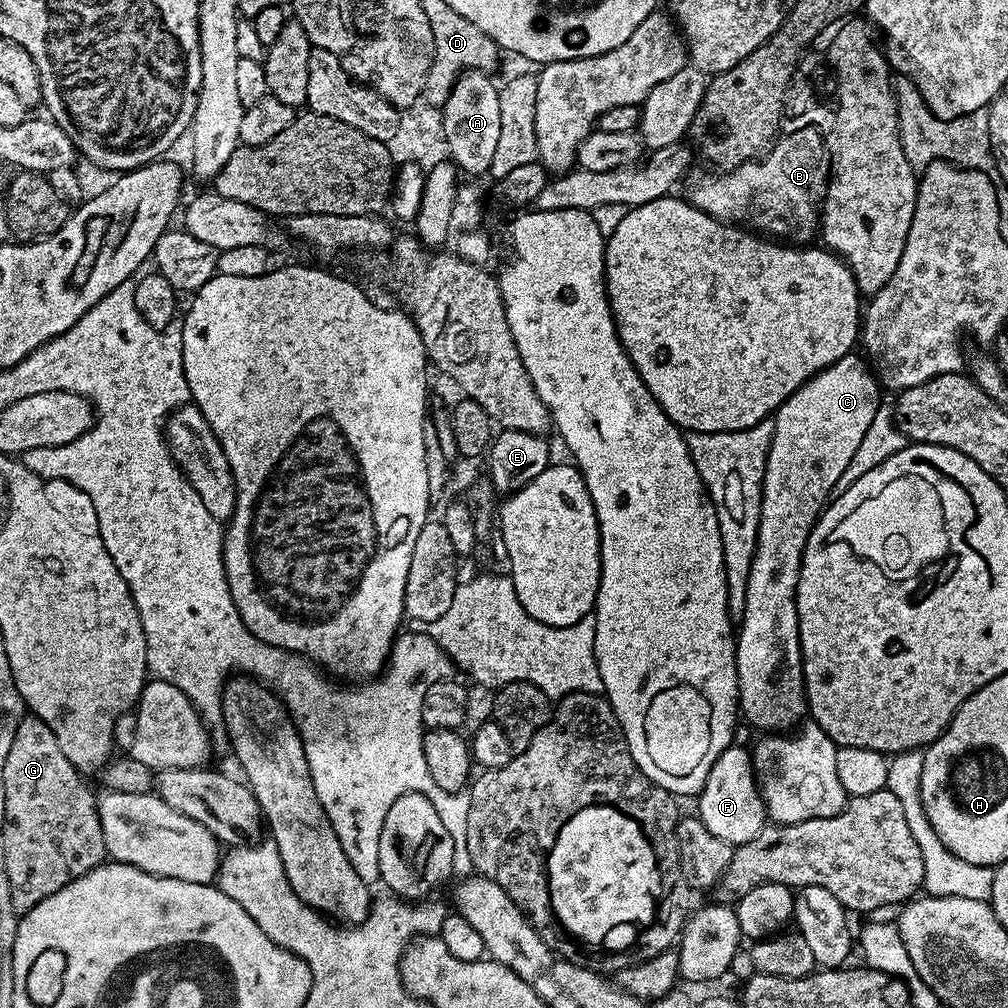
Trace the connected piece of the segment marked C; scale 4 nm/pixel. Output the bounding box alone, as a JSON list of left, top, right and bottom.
[736,355,882,734]

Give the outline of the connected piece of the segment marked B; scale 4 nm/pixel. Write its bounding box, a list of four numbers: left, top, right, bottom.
[686,127,830,246]

